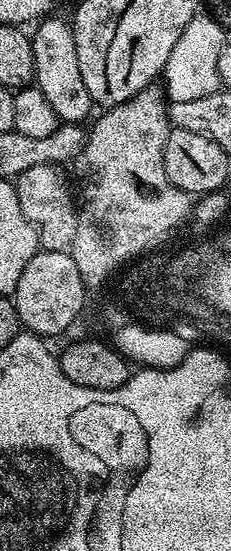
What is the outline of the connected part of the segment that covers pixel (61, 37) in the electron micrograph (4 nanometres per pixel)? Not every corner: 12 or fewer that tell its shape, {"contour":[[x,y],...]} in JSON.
{"contour":[[46,17],[32,31],[37,89],[62,123],[95,104],[79,73],[72,25]]}

